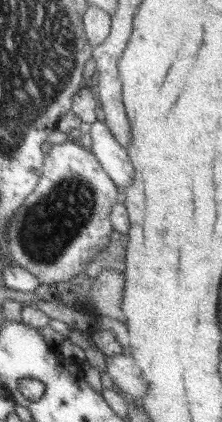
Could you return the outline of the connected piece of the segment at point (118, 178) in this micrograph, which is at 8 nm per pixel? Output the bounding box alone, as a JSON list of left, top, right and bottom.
[89,121,135,187]

